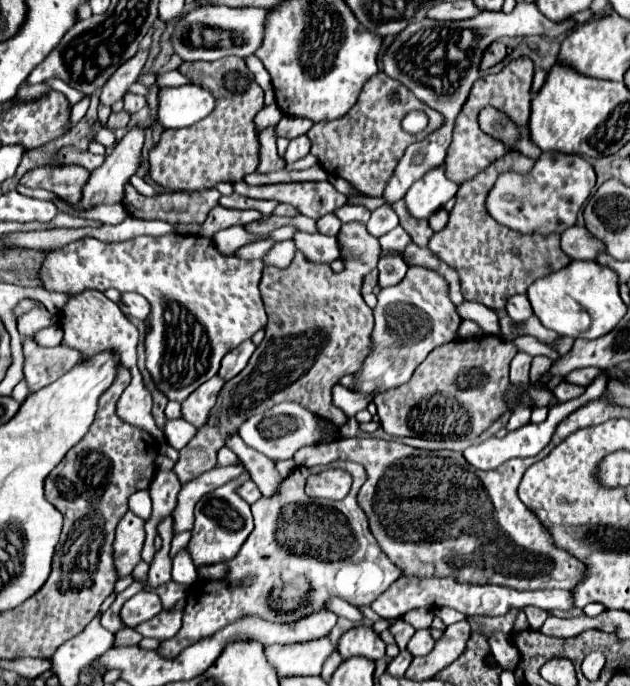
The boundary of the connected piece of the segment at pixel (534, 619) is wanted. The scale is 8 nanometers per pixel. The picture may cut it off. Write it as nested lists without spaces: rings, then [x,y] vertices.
[[[528,606],[528,608],[524,608],[524,612],[528,616],[528,622],[530,622],[532,630],[538,630],[544,624],[544,620],[548,618],[548,612],[544,612],[544,610],[536,608],[536,606]]]

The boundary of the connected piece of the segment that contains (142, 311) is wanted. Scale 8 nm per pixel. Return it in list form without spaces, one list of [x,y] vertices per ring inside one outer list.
[[[122,294],[122,300],[118,302],[118,306],[124,312],[124,316],[130,316],[130,318],[146,320],[146,316],[150,314],[150,304],[138,294]]]

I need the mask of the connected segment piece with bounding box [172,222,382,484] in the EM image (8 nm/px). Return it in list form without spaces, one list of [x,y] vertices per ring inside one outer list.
[[[364,222],[342,224],[338,238],[340,238],[340,258],[344,260],[344,266],[346,266],[340,274],[332,272],[328,264],[318,264],[318,262],[308,260],[300,250],[296,250],[296,256],[288,268],[284,270],[274,268],[274,266],[264,268],[264,274],[260,280],[260,294],[262,294],[266,314],[268,314],[266,336],[262,344],[256,348],[256,352],[252,354],[248,366],[236,378],[224,384],[222,392],[218,394],[218,404],[214,406],[214,412],[210,414],[210,424],[206,428],[200,428],[198,434],[180,450],[180,458],[172,468],[174,474],[178,474],[180,484],[186,484],[194,480],[196,476],[204,474],[206,470],[214,468],[216,452],[224,446],[224,438],[236,432],[242,420],[250,418],[252,414],[262,414],[270,410],[274,404],[296,402],[308,408],[310,412],[332,420],[338,426],[346,422],[346,414],[332,404],[330,390],[342,376],[358,372],[362,360],[366,358],[366,352],[370,350],[370,332],[374,328],[374,316],[372,316],[372,308],[368,308],[366,302],[362,300],[360,286],[362,286],[362,276],[376,268],[382,250],[380,250],[378,238],[366,232]]]

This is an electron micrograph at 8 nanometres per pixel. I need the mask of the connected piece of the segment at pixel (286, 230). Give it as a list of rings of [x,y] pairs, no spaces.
[[[282,226],[282,228],[272,230],[272,232],[268,234],[268,238],[270,238],[270,240],[280,242],[280,240],[288,240],[288,238],[292,238],[292,236],[294,236],[294,232],[296,232],[296,228],[294,228],[294,226]]]

